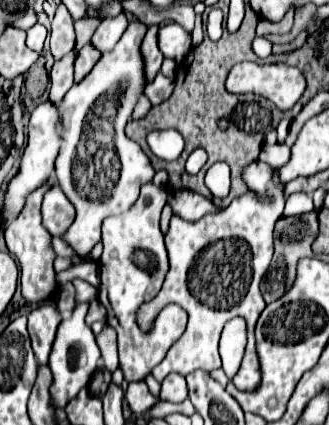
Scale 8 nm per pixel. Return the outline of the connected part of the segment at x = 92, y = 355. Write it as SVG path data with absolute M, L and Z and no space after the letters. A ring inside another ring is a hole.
M87 302L77 304L77 308L73 310L71 318L63 320L59 324L57 330L57 338L51 350L51 358L49 358L49 368L53 372L53 386L51 386L51 400L57 408L65 408L65 404L75 398L75 394L89 384L95 368L99 366L99 358L101 358L101 350L95 342L95 334L91 332L91 328L85 324L85 314L87 314Z

